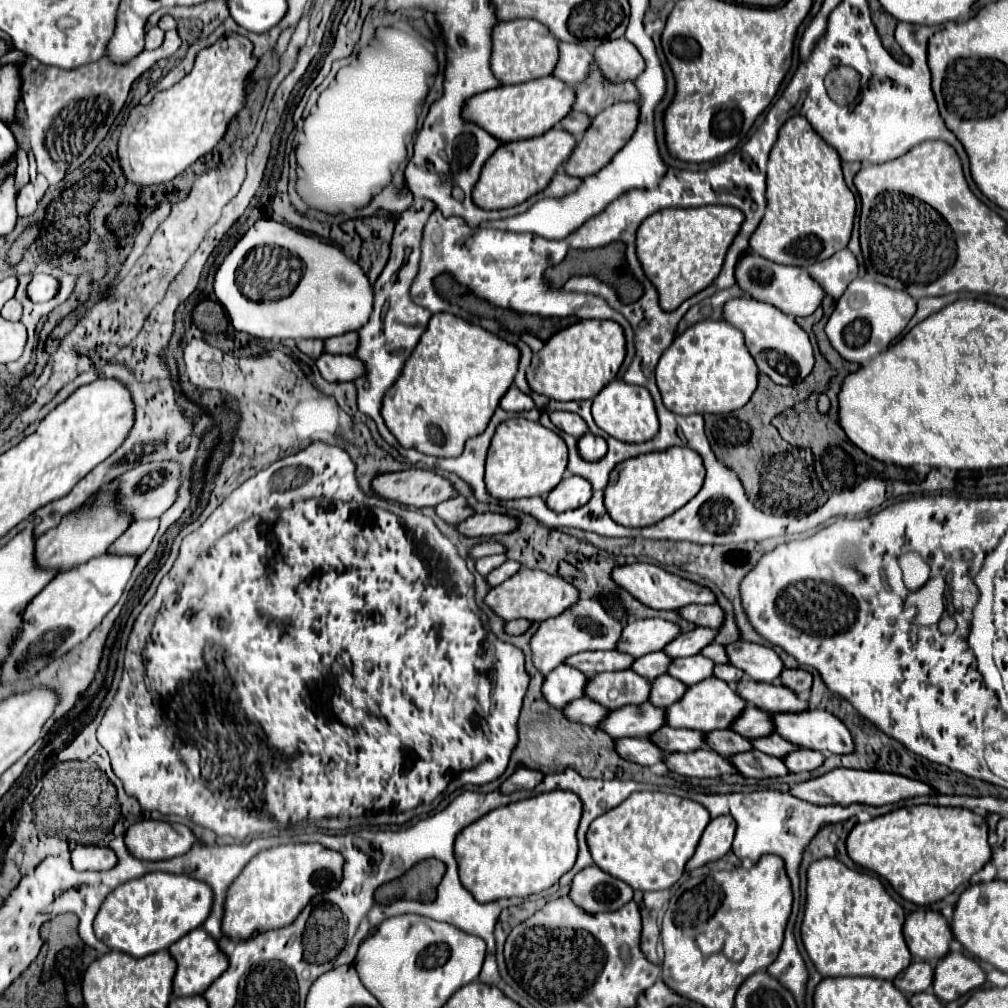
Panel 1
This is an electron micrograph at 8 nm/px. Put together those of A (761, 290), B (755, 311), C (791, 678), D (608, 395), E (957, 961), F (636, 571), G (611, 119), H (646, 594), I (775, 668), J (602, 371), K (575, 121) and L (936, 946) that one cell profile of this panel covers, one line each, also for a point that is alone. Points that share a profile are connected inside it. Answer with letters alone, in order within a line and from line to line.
A
B
C
D
E
F H
G
I
J
K
L

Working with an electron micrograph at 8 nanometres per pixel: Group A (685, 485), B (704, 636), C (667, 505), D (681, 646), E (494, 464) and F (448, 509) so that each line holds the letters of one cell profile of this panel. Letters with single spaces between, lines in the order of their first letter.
A C
B D
E
F

